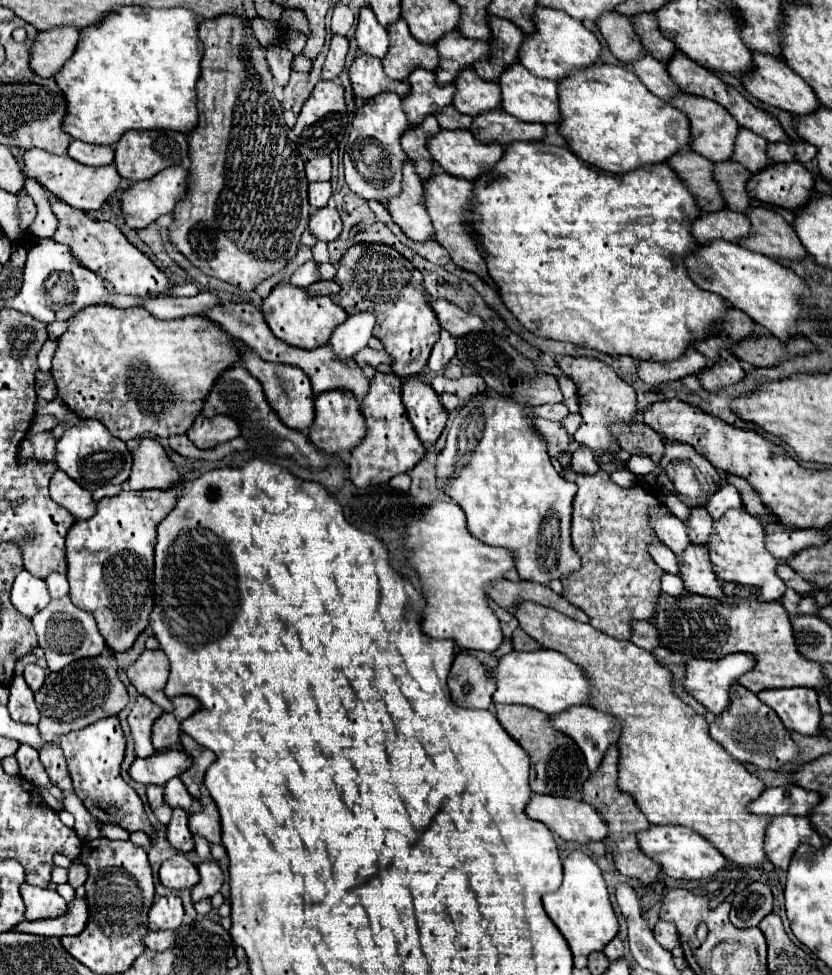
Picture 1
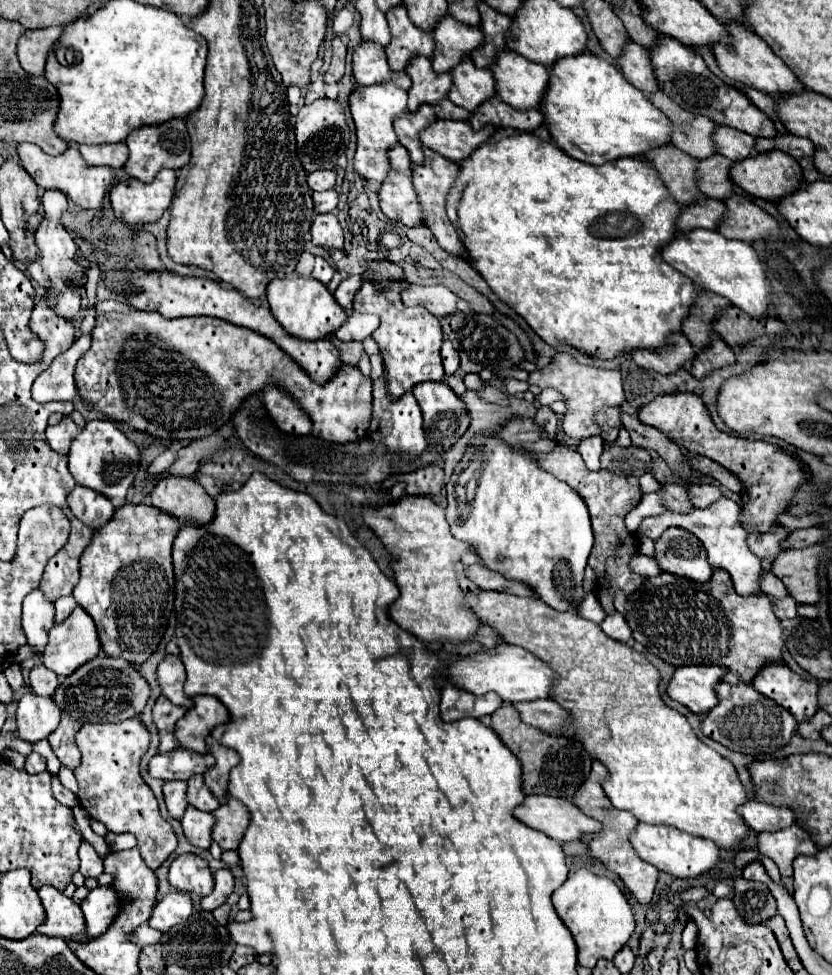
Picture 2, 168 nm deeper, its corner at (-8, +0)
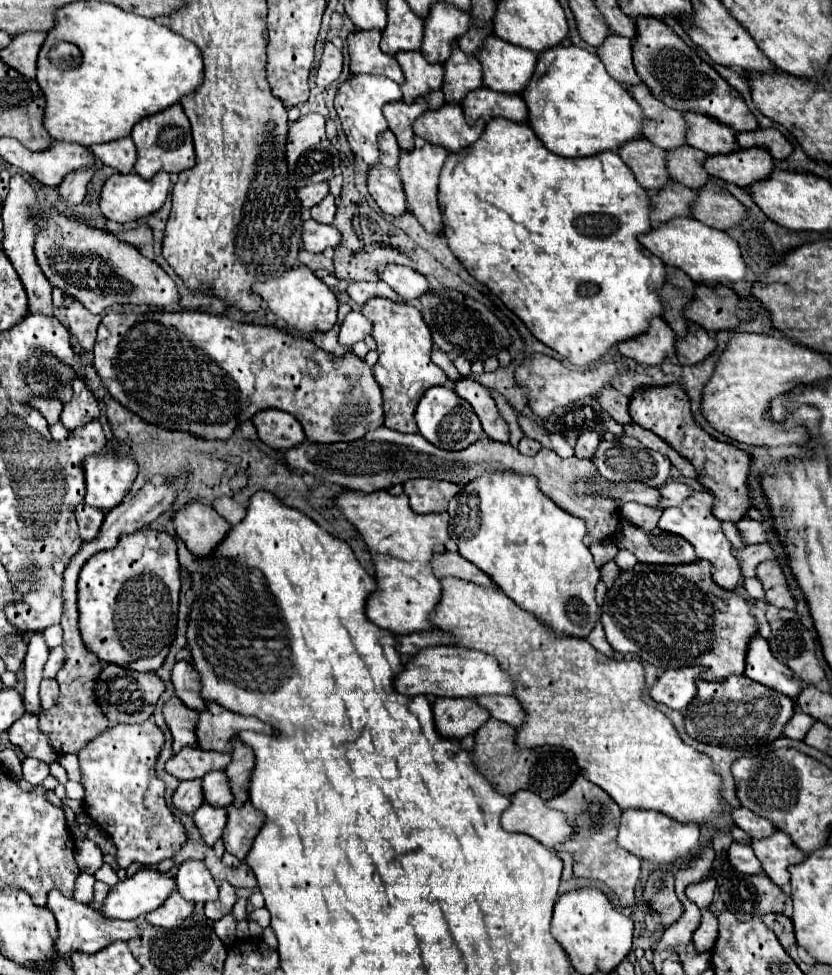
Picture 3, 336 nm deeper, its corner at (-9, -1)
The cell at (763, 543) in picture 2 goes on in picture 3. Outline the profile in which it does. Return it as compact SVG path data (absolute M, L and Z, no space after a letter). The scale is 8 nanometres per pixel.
M748 516L742 518L742 520L736 524L736 528L740 530L742 540L744 540L746 544L760 544L760 542L764 542L764 540L768 538L768 532L764 530L764 526L762 526L760 522L748 518Z

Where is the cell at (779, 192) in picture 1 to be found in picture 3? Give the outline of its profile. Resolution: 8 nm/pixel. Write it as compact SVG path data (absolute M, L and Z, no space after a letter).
M748 148L726 156L710 156L704 162L704 168L710 176L746 188L770 176L770 172L774 170L774 158L768 156L768 152L764 150Z

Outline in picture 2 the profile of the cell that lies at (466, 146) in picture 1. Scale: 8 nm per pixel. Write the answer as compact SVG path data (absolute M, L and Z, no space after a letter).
M437 119L421 131L421 141L435 153L459 163L485 143L493 131L495 125L485 125L481 131L473 131L467 121Z

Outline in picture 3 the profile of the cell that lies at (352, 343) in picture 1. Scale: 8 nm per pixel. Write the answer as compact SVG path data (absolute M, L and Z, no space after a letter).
M352 310L340 326L340 338L338 340L344 346L352 346L354 342L364 340L370 332L372 332L372 322L368 322L368 318L364 318L362 312Z

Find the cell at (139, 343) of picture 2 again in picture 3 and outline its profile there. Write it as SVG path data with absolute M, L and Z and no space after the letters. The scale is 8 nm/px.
M194 310L120 314L108 312L94 344L94 368L102 386L126 410L138 414L144 422L188 432L206 440L226 440L236 426L250 420L258 410L280 408L290 412L306 432L310 442L350 442L362 438L368 430L384 424L382 392L370 366L356 354L344 358L316 348L302 338L298 330L284 332L270 326L240 324L228 316Z

